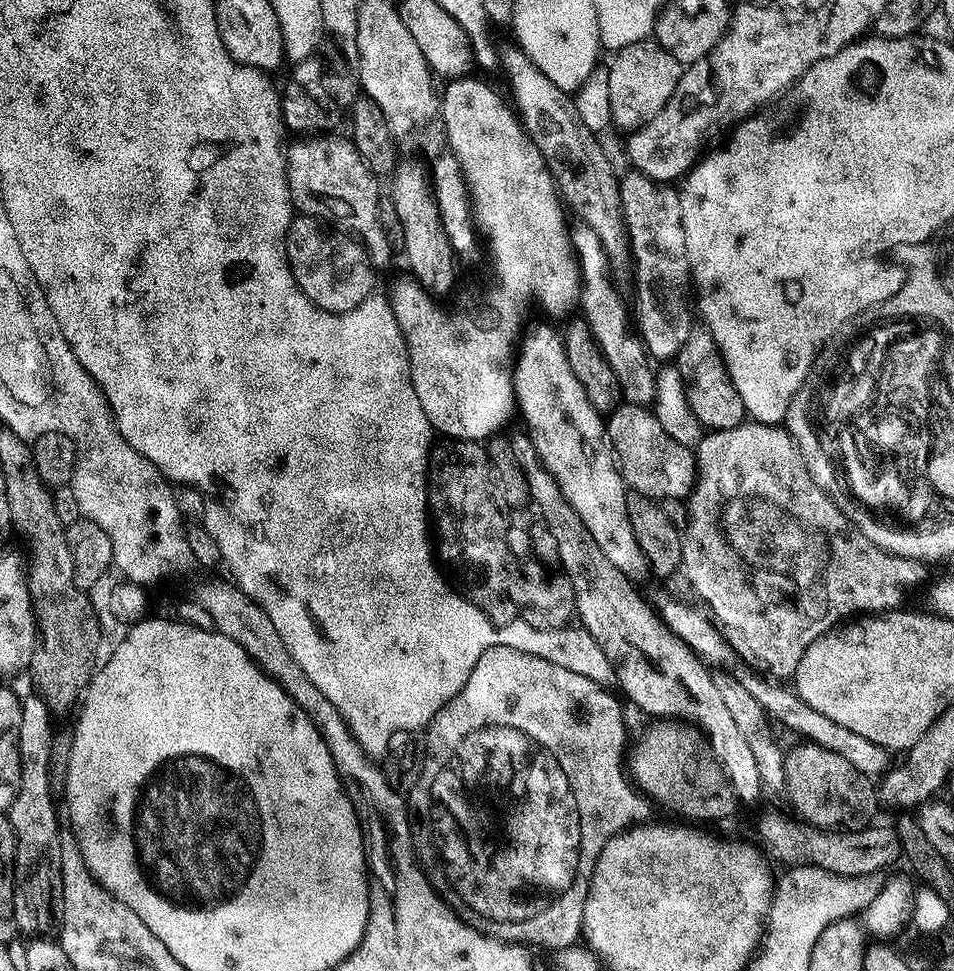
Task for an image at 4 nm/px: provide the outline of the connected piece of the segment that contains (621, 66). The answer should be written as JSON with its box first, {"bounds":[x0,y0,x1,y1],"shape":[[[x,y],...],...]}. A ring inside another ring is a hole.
{"bounds":[608,38,684,132],"shape":[[[652,38],[632,43],[615,51],[613,62],[609,63],[608,85],[610,93],[611,123],[625,132],[633,132],[648,124],[665,108],[684,71],[683,65]]]}

